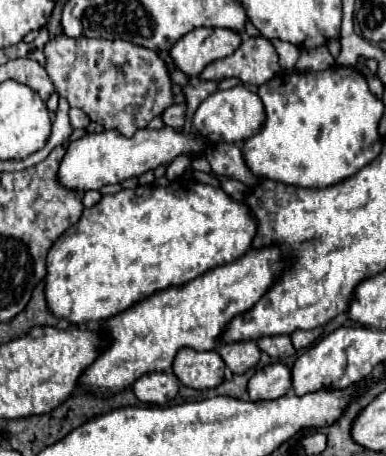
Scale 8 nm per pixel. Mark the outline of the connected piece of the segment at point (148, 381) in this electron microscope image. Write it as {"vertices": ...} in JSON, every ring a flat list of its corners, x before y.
{"vertices":[[165,372,145,374,133,384,133,392,141,402,157,404,157,406,163,406,167,400,175,398,177,390,179,390,177,378]]}

